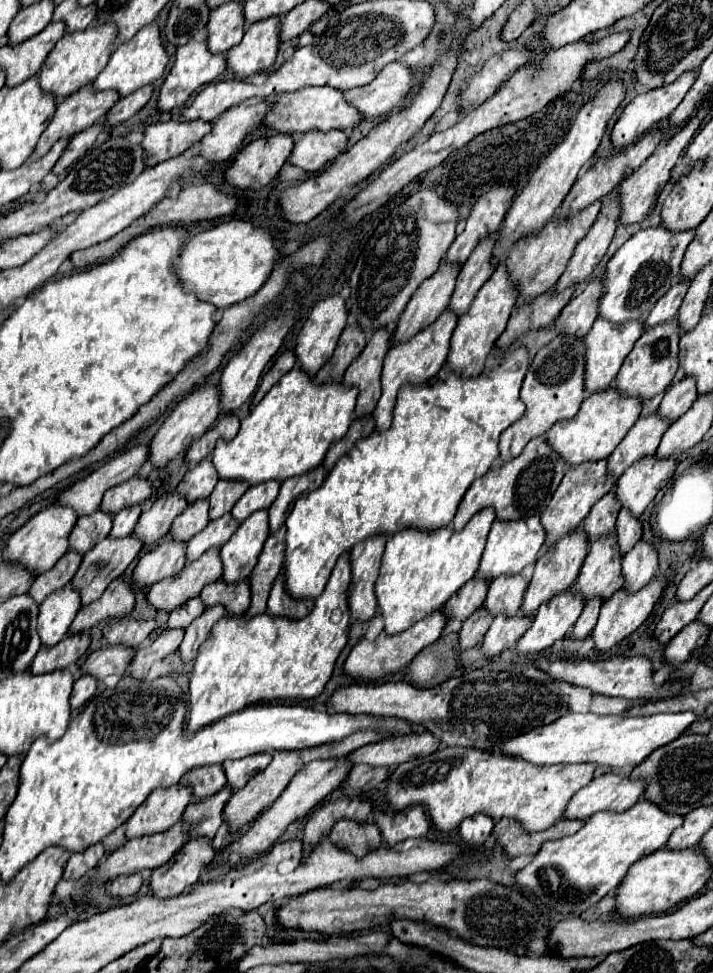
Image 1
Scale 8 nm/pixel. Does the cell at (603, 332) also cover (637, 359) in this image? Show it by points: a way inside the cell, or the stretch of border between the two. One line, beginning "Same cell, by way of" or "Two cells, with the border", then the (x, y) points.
Two cells, with the border (613, 385), (613, 379), (616, 379), (626, 356), (632, 351), (634, 344), (646, 330)

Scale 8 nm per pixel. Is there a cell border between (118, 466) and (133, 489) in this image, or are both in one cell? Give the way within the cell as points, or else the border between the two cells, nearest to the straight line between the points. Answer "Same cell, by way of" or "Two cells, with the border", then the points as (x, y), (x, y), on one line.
Two cells, with the border (99, 509), (104, 494), (110, 488), (116, 487), (118, 486), (118, 484), (123, 484), (124, 482), (131, 480), (134, 476), (142, 474)

